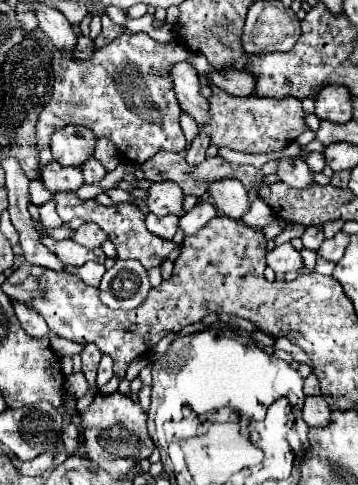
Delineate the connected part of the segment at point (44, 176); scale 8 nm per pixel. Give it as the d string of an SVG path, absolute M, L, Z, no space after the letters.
M56 161L42 167L40 181L54 193L58 193L58 191L76 191L78 187L84 185L80 167L62 167Z

